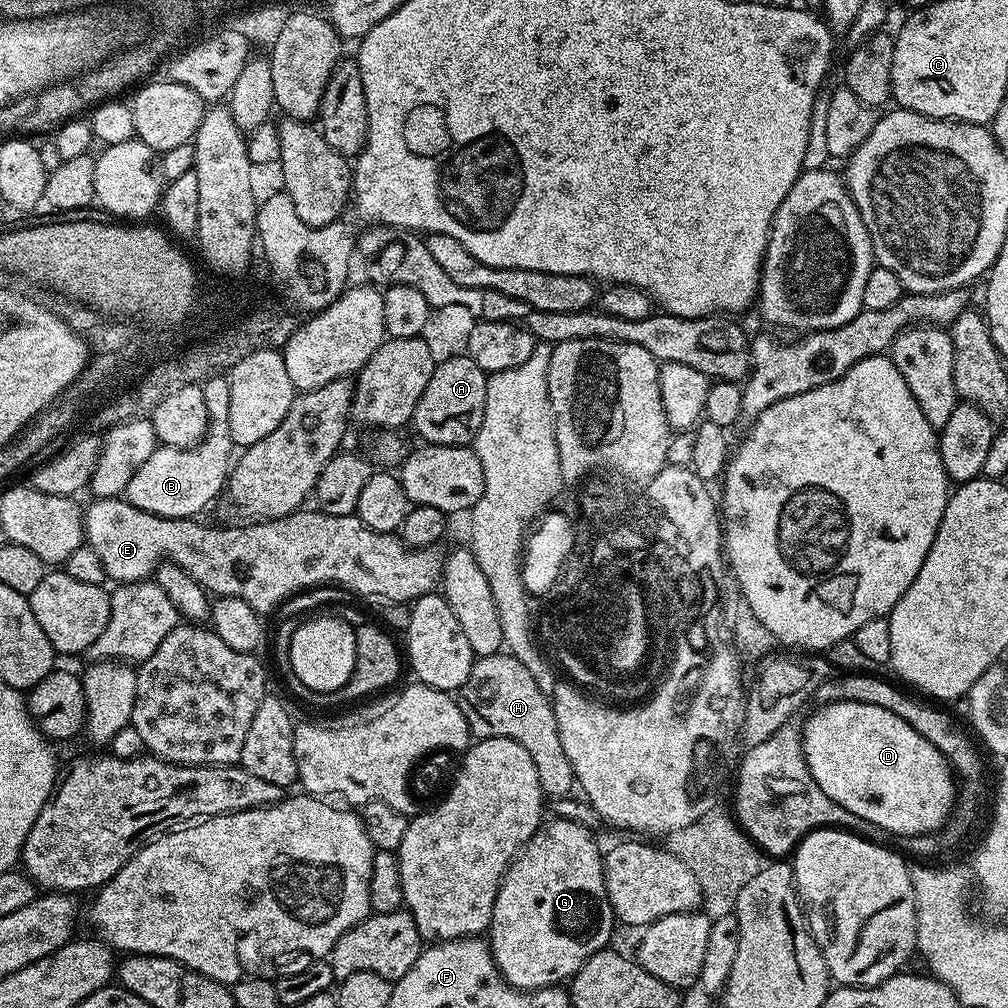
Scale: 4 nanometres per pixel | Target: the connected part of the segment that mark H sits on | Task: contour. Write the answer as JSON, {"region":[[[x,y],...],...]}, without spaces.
{"region":[[[501,650],[473,659],[470,678],[466,678],[466,682],[458,690],[458,703],[473,737],[485,740],[501,736],[517,740],[522,746],[526,746],[526,754],[534,758],[534,770],[538,770],[538,782],[545,797],[559,798],[573,791],[571,788],[576,784],[576,775],[570,766],[570,758],[566,758],[566,749],[562,746],[562,738],[558,734],[554,710],[546,702],[548,692],[544,688],[540,689],[540,684],[541,681],[532,676],[530,670],[526,670],[526,666],[517,656]]]}

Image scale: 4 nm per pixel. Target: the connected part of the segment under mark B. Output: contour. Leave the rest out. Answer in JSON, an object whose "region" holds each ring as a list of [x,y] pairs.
{"region":[[[228,376],[210,377],[202,384],[208,411],[208,432],[193,448],[157,446],[154,454],[134,470],[126,499],[138,510],[171,520],[199,517],[200,511],[225,491],[234,463],[234,445],[230,436],[230,386]]]}

